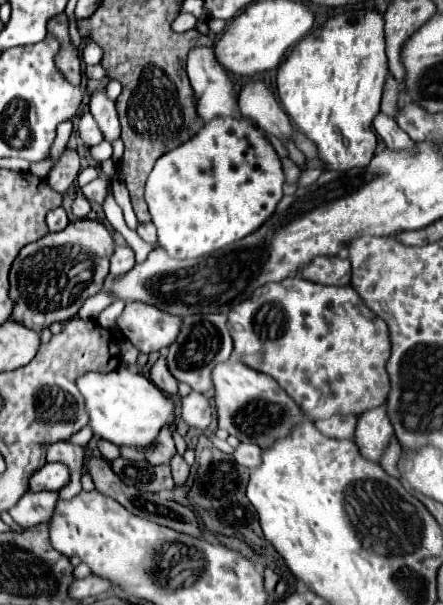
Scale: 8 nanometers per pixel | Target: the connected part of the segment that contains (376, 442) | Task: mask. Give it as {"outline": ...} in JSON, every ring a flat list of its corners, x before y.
{"outline":[[385,405,359,415,355,443,363,457,379,463,379,457,387,447,391,435,393,435,393,425,385,413]]}

